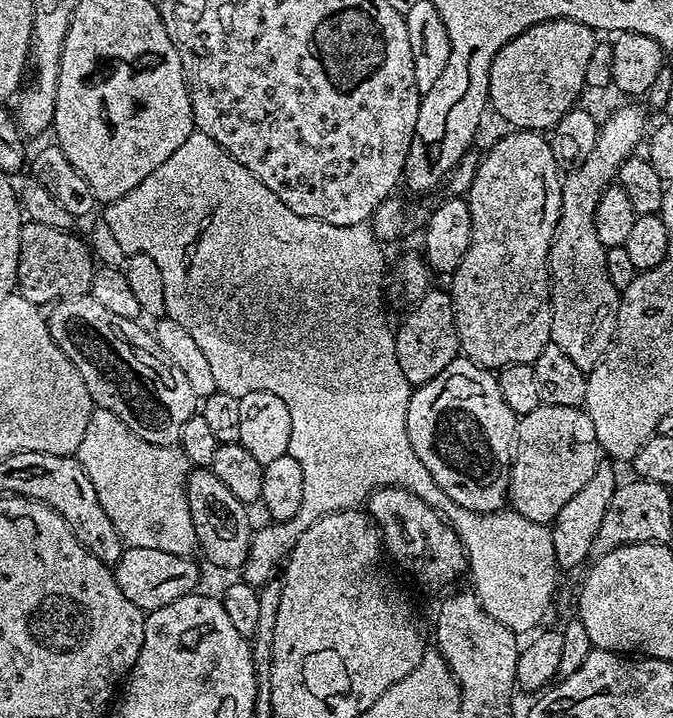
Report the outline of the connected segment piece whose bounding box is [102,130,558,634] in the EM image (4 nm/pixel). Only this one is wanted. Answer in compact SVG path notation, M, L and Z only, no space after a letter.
M195 130L190 134L190 138L186 138L186 142L182 142L182 146L178 146L178 150L174 150L174 154L170 154L170 158L166 158L166 162L162 162L162 166L158 166L158 170L142 178L142 182L138 182L138 186L134 186L130 194L103 205L102 211L104 211L104 224L108 227L113 242L124 251L124 254L133 256L141 252L150 254L150 258L154 258L158 271L162 273L162 286L166 286L167 319L178 322L178 326L184 327L193 336L194 342L198 342L198 347L202 349L202 354L206 354L210 370L214 373L216 391L242 397L251 392L266 390L270 394L278 394L278 398L286 402L286 410L290 410L288 455L293 456L302 466L304 483L302 506L298 506L298 514L293 520L286 520L272 526L276 528L257 527L255 529L252 549L248 551L247 583L263 586L273 579L278 569L285 563L287 556L291 554L292 548L296 545L296 539L306 530L310 530L310 526L314 526L318 518L326 518L326 514L355 509L363 505L378 488L399 486L418 494L418 498L422 498L433 510L439 512L447 520L448 525L456 531L460 541L464 543L464 553L468 556L468 567L473 584L471 587L480 600L480 605L486 610L486 614L490 614L490 618L502 622L502 626L506 626L517 634L528 631L531 633L541 627L540 619L543 618L544 611L547 610L548 603L556 592L556 574L558 575L551 527L530 522L530 518L518 514L515 510L475 512L458 506L450 498L446 498L438 482L434 482L430 470L422 466L422 458L418 458L418 454L414 454L410 446L410 434L406 430L406 410L410 406L414 386L406 382L406 374L402 374L401 368L398 367L394 328L391 323L388 325L388 320L384 317L384 300L380 297L384 292L384 252L380 249L383 248L381 241L377 240L372 232L371 223L334 226L330 222L294 214L294 210L290 210L290 206L286 206L286 202L282 202L282 198L278 198L274 190L270 190L259 178L250 174L246 166L230 158L230 154L226 154L226 150L222 150L222 146L214 142L214 138Z

